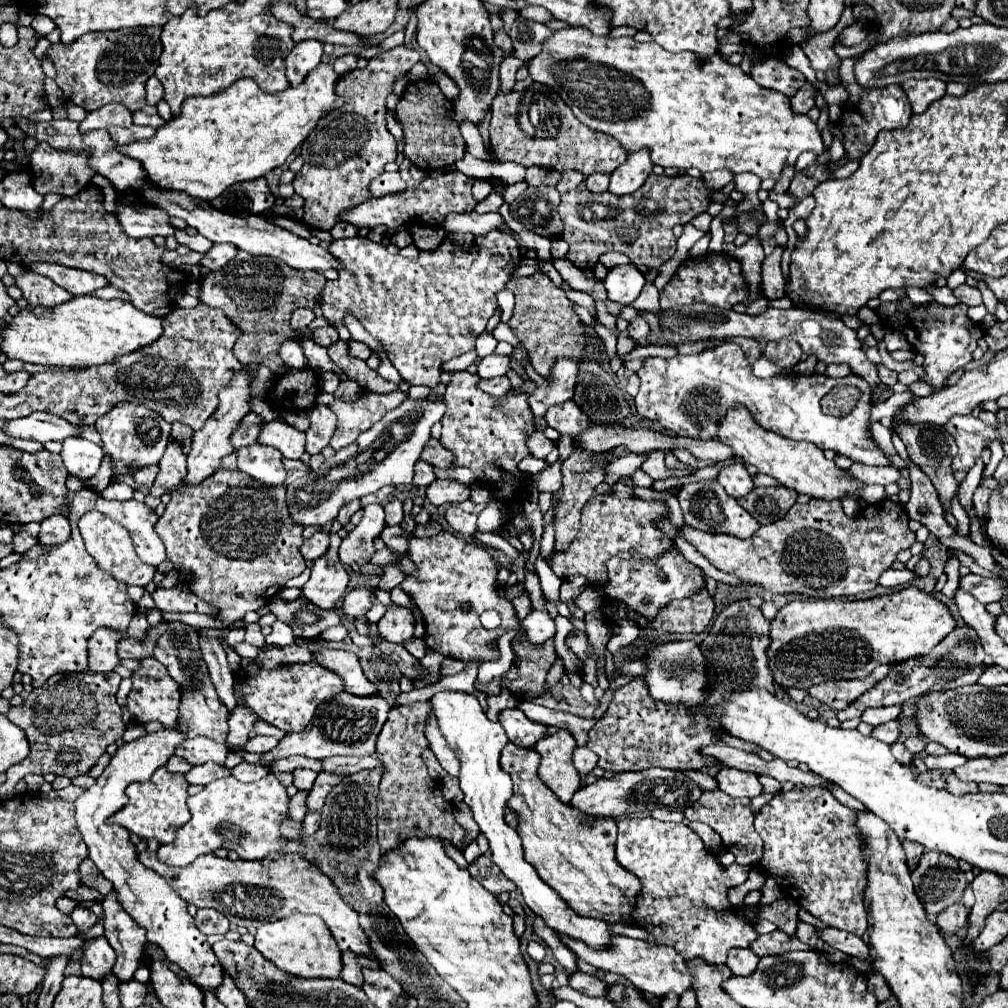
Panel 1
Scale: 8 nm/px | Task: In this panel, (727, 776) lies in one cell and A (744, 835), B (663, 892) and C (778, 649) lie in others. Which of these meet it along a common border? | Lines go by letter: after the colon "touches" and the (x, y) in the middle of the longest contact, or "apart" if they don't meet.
A: touches (732, 796)
B: apart
C: apart

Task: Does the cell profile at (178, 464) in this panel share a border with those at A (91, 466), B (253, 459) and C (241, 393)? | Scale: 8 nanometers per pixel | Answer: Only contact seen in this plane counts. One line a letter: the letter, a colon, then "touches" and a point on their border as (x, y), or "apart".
A: apart
B: apart
C: touches (186, 471)

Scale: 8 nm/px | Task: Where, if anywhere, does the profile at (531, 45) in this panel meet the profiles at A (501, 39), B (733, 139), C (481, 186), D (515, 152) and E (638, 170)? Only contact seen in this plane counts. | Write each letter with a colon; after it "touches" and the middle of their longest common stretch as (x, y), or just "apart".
A: touches (511, 42)
B: touches (542, 46)
C: apart
D: apart
E: apart

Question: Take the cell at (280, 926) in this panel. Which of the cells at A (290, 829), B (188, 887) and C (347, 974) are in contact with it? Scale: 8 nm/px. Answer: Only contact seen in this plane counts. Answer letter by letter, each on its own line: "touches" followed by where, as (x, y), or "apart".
A: apart
B: touches (308, 913)
C: touches (342, 964)

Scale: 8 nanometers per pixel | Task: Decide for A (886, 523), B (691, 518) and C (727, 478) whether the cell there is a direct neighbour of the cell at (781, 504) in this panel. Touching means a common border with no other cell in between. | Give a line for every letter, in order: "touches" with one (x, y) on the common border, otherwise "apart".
A: touches (779, 518)
B: touches (748, 512)
C: touches (746, 494)

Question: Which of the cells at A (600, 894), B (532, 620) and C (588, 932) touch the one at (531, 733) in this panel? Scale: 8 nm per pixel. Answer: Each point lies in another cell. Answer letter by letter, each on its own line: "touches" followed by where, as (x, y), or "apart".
A: touches (520, 745)
B: apart
C: touches (503, 730)

